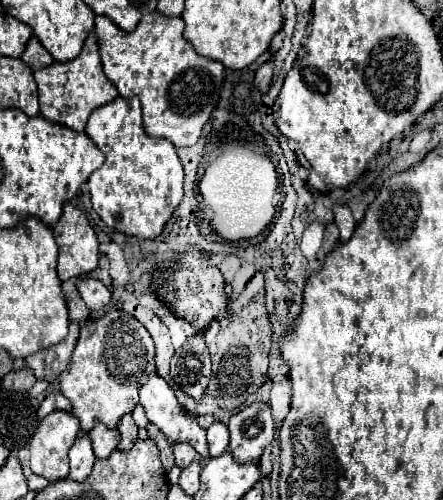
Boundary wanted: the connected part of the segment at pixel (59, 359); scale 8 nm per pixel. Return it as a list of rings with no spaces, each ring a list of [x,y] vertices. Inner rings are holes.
[[[70,320],[70,332],[60,344],[50,346],[50,348],[42,348],[42,350],[28,356],[26,366],[34,370],[38,380],[44,378],[48,382],[54,382],[60,376],[60,372],[64,372],[64,368],[70,362],[72,348],[74,348],[74,344],[78,340],[78,330],[80,330],[78,322]]]

